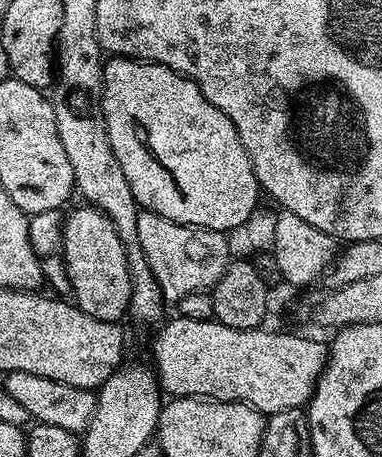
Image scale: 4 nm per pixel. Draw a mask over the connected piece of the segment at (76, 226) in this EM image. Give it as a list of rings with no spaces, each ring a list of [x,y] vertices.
[[[83,206],[70,211],[64,218],[64,243],[62,245],[62,255],[66,266],[66,274],[69,275],[71,286],[71,299],[86,314],[90,314],[99,320],[111,320],[113,322],[123,321],[123,316],[128,312],[130,302],[130,270],[126,262],[126,252],[123,242],[118,238],[118,232],[106,218],[96,208]]]

